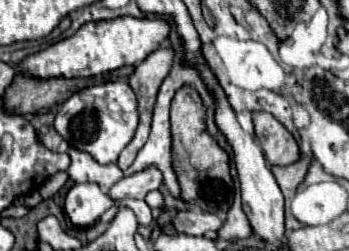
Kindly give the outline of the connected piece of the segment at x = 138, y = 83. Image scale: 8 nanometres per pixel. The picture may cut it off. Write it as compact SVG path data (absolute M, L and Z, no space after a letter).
M163 46L149 54L141 64L135 66L133 74L129 76L129 86L133 88L137 96L137 110L139 110L139 126L135 130L133 140L123 148L117 166L121 170L127 170L133 164L133 158L137 156L137 150L145 144L145 138L149 138L149 122L151 122L151 112L157 100L157 90L161 82L165 80L165 74L169 74L173 62L173 50Z

